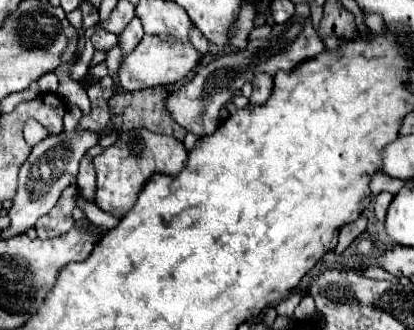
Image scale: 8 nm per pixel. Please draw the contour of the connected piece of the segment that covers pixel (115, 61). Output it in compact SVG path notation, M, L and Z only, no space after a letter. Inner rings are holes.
M117 45L109 51L109 55L107 55L107 67L109 67L109 75L113 77L113 79L117 79L117 67L119 67L119 63L121 63L121 55L123 55L123 49L119 49Z

